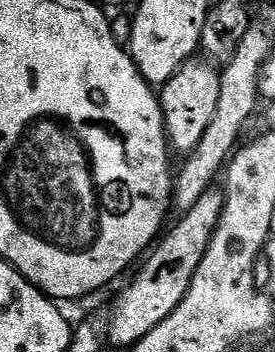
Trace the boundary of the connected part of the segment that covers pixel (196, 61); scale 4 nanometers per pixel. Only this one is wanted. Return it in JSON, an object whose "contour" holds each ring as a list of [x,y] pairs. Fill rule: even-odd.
{"contour":[[[193,57],[182,64],[174,73],[174,77],[170,77],[170,81],[159,88],[158,98],[164,114],[164,132],[168,134],[168,141],[173,152],[190,152],[198,145],[198,141],[202,141],[202,136],[206,133],[206,128],[209,127],[214,112],[218,109],[219,96],[220,71],[200,57]]]}

